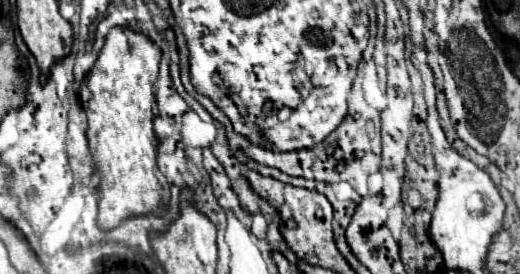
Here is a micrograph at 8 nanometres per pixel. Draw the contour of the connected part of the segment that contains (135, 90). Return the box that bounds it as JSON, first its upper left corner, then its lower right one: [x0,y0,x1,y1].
[88,27,168,229]

